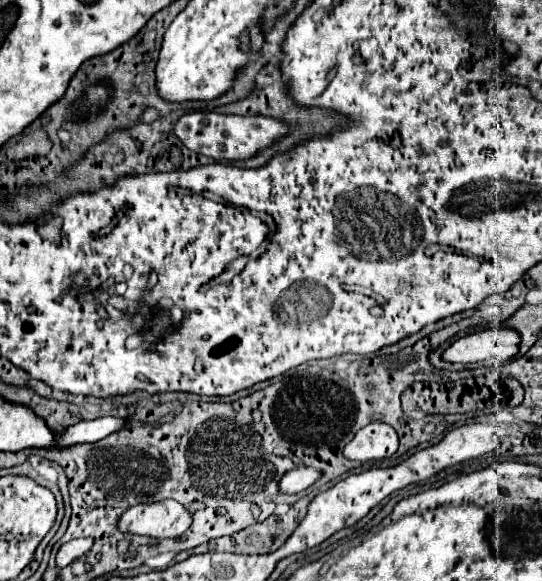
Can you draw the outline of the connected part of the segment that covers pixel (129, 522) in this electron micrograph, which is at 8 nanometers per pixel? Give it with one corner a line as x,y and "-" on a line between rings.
164,499
134,505
120,517
118,529
148,537
180,537
190,523
192,515
178,501

